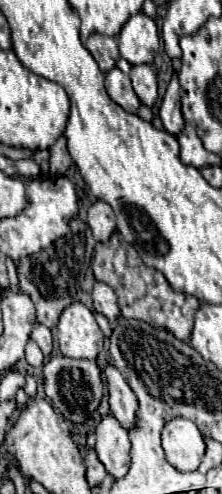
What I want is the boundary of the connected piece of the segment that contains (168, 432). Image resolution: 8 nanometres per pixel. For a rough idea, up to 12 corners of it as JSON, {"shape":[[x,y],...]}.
{"shape":[[174,418],[162,430],[168,462],[196,470],[204,438],[188,418]]}

